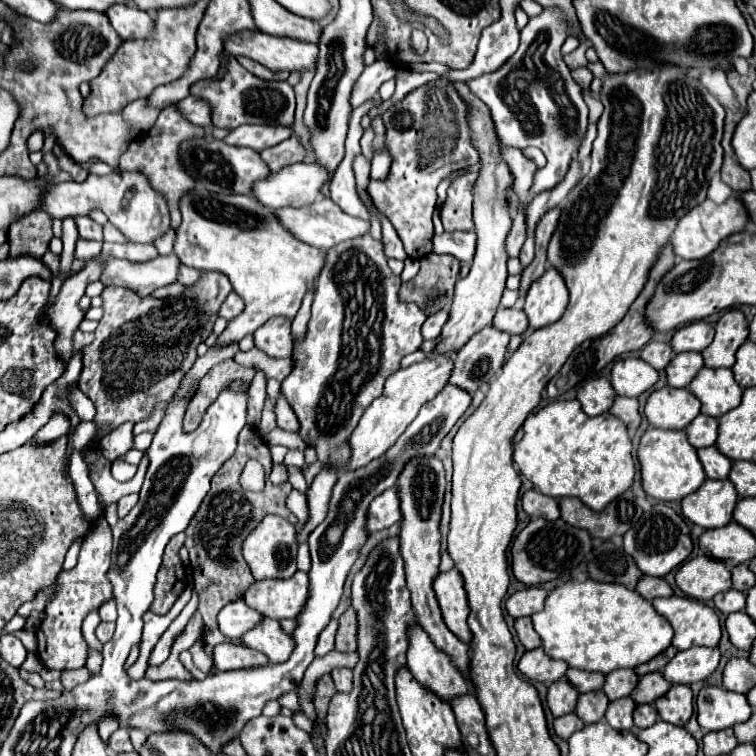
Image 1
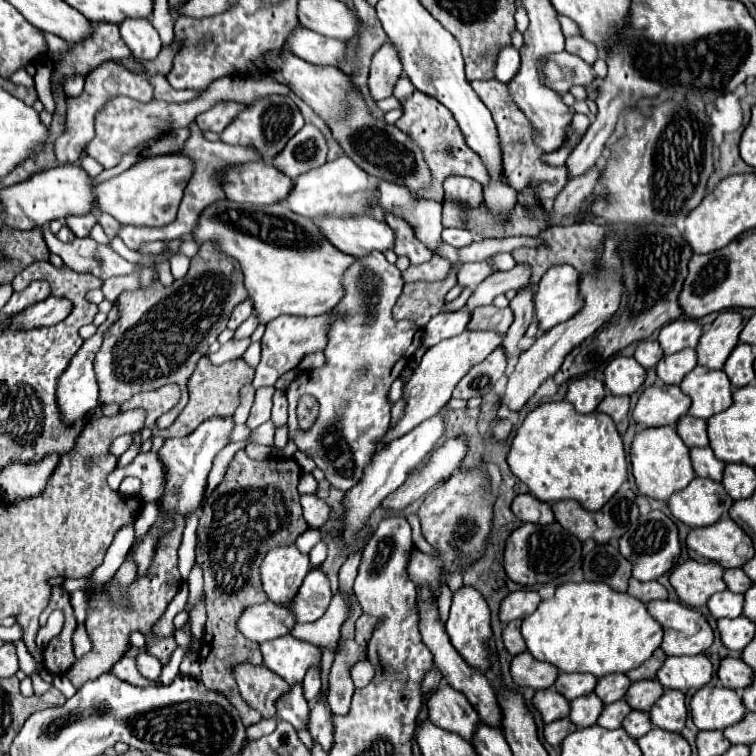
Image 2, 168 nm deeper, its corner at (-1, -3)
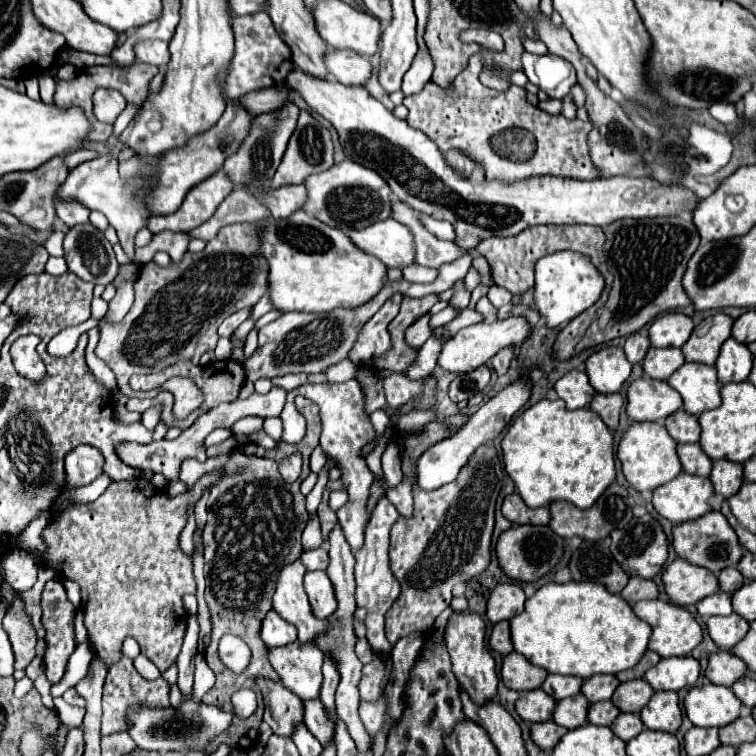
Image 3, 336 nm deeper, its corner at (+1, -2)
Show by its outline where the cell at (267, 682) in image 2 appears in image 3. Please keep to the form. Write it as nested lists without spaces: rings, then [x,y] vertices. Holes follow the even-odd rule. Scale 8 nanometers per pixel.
[[[257,678],[257,686],[261,688],[263,700],[265,700],[265,704],[267,704],[267,708],[265,708],[265,718],[263,718],[263,720],[273,728],[273,732],[275,732],[277,736],[287,736],[287,738],[291,738],[293,732],[295,732],[295,728],[305,724],[305,720],[303,720],[303,710],[305,710],[305,708],[303,708],[303,700],[297,698],[291,690],[287,690],[281,682],[269,682],[267,678]]]

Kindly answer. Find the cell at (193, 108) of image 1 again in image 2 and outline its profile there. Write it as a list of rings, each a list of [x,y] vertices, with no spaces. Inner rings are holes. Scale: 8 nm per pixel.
[[[219,101],[215,103],[209,111],[203,111],[201,115],[195,117],[195,123],[199,125],[201,131],[215,131],[221,133],[223,127],[227,123],[231,123],[231,119],[235,119],[235,115],[243,109],[245,105],[235,103],[235,101]]]

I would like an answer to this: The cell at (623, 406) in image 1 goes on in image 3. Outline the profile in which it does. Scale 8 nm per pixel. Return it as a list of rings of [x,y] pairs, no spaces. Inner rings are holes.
[[[615,392],[615,394],[595,394],[589,408],[601,416],[601,420],[609,426],[609,430],[615,430],[619,424],[621,406],[623,398],[619,392]]]

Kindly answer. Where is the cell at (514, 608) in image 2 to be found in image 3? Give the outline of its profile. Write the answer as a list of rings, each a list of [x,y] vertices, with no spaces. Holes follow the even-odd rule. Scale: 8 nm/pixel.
[[[497,584],[493,592],[489,594],[489,606],[487,612],[491,622],[501,622],[513,618],[513,614],[519,614],[525,604],[525,594],[519,584]]]

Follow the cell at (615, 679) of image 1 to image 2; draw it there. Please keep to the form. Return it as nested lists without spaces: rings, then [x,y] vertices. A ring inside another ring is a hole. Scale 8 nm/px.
[[[611,673],[611,675],[605,675],[597,681],[595,693],[603,703],[613,703],[613,701],[623,699],[629,685],[631,685],[631,679],[627,679],[627,675]]]

